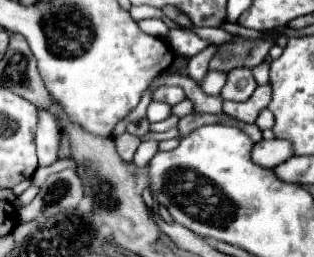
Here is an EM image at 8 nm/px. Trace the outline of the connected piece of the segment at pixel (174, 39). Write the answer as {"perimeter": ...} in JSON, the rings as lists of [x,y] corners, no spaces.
{"perimeter":[[[171,28],[167,34],[167,44],[175,54],[183,54],[187,58],[195,56],[197,52],[201,52],[209,42],[199,38],[195,32],[191,30],[183,30],[183,28]]]}

